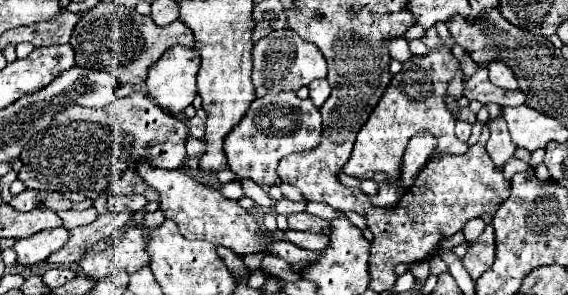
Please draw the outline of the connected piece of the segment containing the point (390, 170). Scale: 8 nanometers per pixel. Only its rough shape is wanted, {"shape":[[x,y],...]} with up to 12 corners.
{"shape":[[442,50],[404,62],[342,172],[394,184],[408,140],[464,154],[444,104],[460,72]]}

